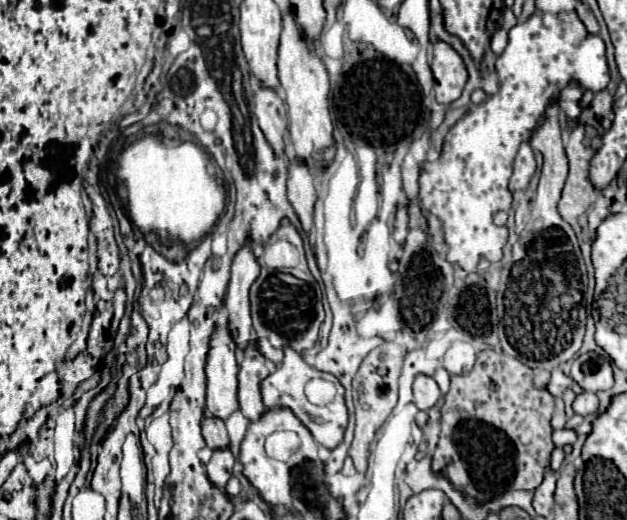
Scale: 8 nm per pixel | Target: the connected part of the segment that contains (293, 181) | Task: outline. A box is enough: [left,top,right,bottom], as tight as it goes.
[288,160,316,234]

